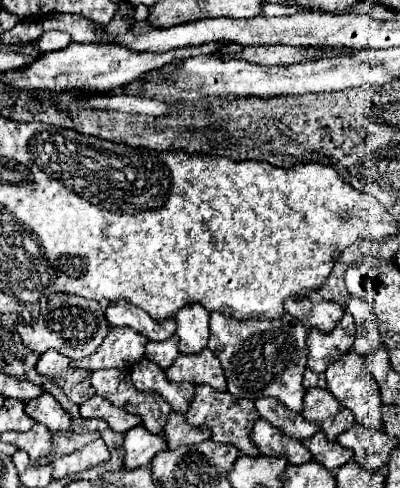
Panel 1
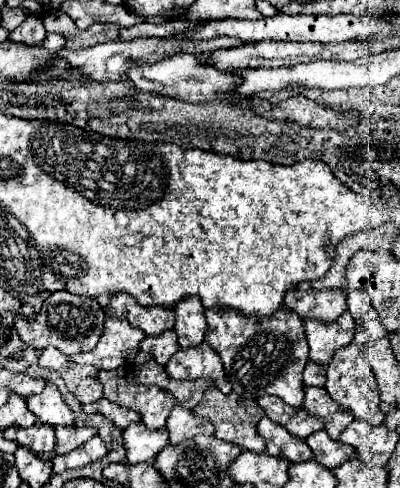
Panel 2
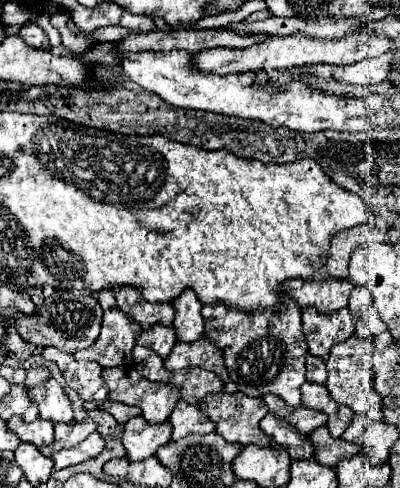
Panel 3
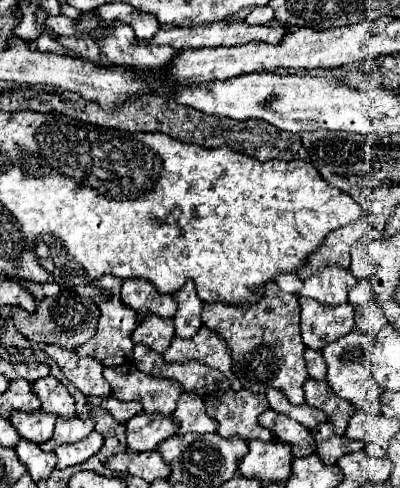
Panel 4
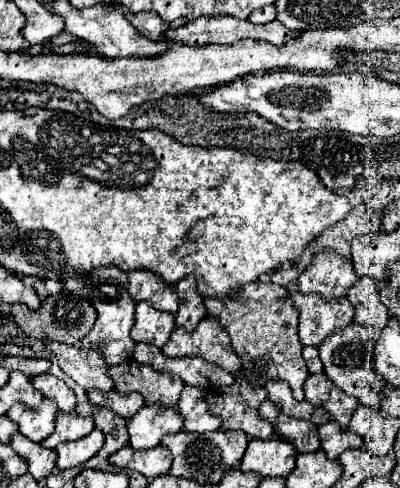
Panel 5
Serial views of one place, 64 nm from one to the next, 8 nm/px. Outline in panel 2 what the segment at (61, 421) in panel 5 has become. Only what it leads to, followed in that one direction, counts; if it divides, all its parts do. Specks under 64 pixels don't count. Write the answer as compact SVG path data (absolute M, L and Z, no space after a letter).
M68 426L68 428L56 428L56 448L54 454L64 454L70 452L74 448L78 448L80 444L84 444L86 440L90 440L92 436L96 436L96 428L92 426Z

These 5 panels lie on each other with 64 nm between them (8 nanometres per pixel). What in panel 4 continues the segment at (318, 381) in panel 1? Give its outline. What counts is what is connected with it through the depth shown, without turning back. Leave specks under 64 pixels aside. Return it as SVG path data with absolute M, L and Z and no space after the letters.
M306 348L304 360L306 360L306 368L308 368L310 378L316 378L316 380L326 378L326 364L324 364L324 358L322 358L320 352L316 352L312 348Z

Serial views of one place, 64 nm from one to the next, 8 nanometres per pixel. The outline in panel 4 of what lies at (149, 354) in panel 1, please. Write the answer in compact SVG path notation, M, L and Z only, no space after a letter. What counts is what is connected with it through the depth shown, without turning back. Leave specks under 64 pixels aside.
M140 316L136 332L132 332L132 340L136 344L144 344L154 348L156 352L164 352L174 338L172 320L160 320L158 316Z

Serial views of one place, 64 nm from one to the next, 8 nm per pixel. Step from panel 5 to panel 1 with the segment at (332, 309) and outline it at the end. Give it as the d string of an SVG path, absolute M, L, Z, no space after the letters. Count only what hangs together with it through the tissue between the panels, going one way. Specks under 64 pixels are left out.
M346 312L332 332L320 332L316 328L308 330L308 368L314 372L326 372L330 364L348 352L354 344L356 326L352 316Z

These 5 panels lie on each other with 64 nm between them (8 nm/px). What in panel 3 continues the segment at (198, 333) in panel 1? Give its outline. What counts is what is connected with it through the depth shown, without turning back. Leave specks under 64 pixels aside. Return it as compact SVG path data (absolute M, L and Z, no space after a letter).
M184 290L176 302L172 302L176 308L176 318L174 318L174 330L176 338L180 342L194 342L204 334L204 320L200 314L202 302L192 290Z

